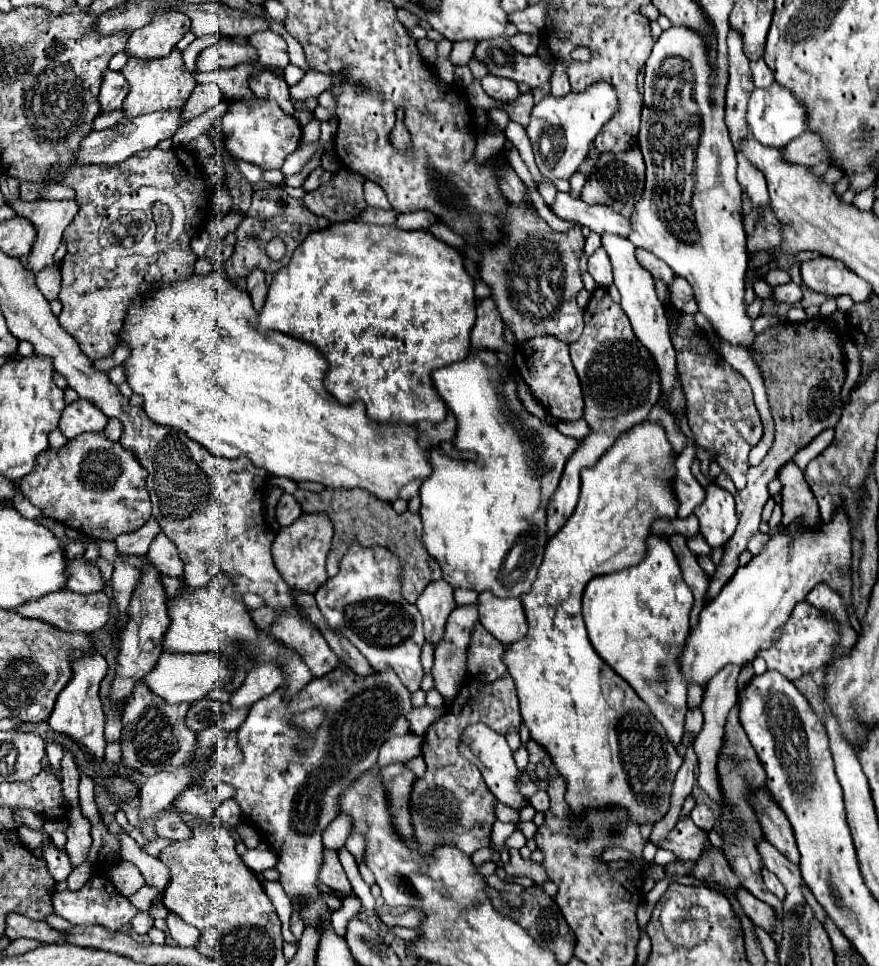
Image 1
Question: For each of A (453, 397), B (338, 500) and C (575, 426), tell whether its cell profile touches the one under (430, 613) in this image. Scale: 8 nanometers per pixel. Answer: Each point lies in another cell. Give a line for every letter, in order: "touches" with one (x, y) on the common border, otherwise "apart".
A: touches (449, 583)
B: touches (425, 588)
C: apart

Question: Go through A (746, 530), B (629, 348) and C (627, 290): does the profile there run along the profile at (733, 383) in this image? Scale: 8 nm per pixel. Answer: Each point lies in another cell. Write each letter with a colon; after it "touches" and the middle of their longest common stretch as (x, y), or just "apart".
A: touches (746, 480)
B: apart
C: touches (678, 372)

